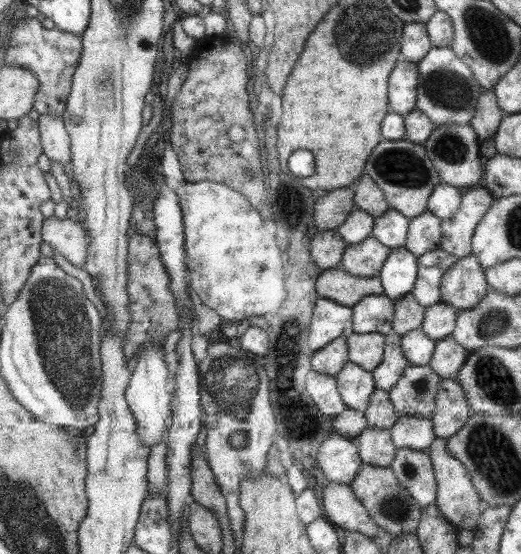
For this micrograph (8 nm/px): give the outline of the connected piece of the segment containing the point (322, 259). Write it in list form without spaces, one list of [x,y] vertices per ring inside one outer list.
[[[334,230],[318,231],[318,235],[311,241],[311,259],[323,271],[338,269],[348,244],[342,236]]]

